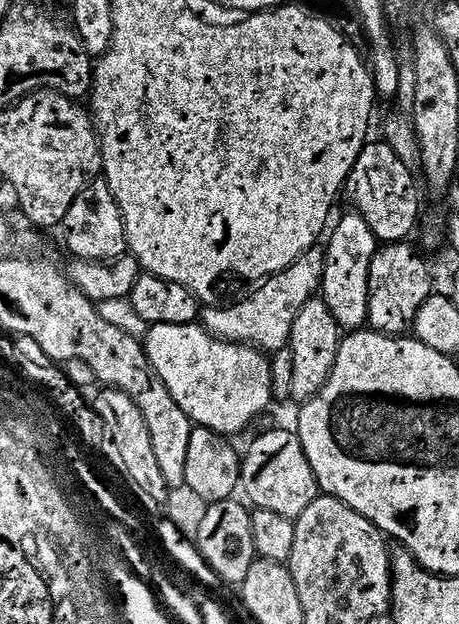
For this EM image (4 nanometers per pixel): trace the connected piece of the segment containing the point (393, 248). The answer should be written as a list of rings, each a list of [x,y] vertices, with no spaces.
[[[396,241],[380,246],[371,259],[371,279],[367,283],[367,323],[370,330],[380,331],[382,335],[402,336],[399,327],[410,332],[421,305],[425,305],[425,301],[433,294],[431,271],[409,244],[407,241]]]

